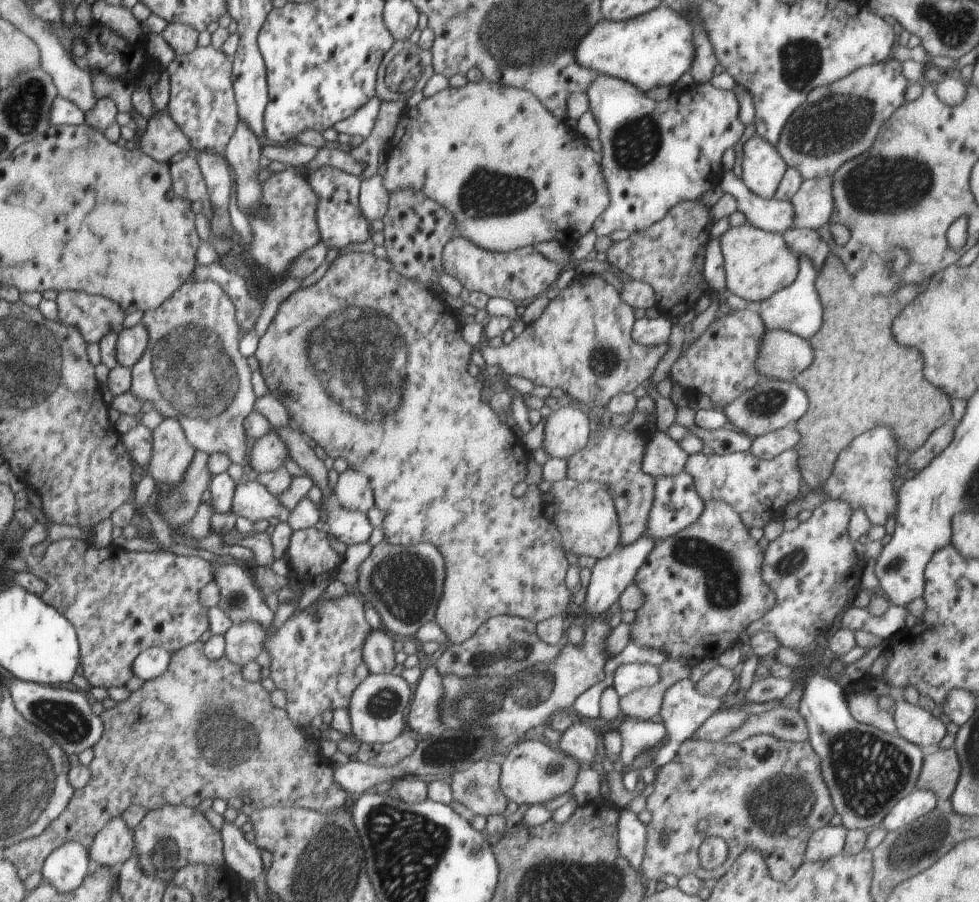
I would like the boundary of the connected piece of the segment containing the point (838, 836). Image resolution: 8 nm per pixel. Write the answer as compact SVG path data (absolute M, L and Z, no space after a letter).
M828 825L815 830L808 840L803 862L818 862L838 856L844 848L846 834L847 830L842 825Z

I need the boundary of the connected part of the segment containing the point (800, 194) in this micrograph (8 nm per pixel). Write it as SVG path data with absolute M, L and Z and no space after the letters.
M831 176L803 180L790 204L794 208L794 224L790 229L818 230L824 227L829 223L834 206Z

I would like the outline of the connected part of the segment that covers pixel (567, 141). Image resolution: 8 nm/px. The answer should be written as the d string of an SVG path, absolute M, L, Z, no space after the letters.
M485 78L480 81L468 81L468 84L462 88L449 86L434 96L422 99L422 102L414 107L406 106L398 129L394 130L386 146L386 156L387 170L382 176L382 184L388 194L394 194L406 188L420 190L424 196L428 196L430 200L436 200L440 206L444 206L452 214L454 224L456 224L456 237L462 236L462 240L470 240L472 244L476 244L478 248L484 248L486 252L514 252L514 250L529 246L536 248L538 244L550 242L550 240L559 241L564 248L571 251L577 240L592 230L598 216L608 208L607 182L599 157L588 145L588 140L575 129L567 126L565 120L554 116L531 92L510 88L509 85L494 84L494 81Z

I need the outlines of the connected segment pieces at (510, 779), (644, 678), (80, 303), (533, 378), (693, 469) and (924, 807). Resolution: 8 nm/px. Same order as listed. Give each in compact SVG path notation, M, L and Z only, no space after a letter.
M524 741L512 749L507 756L500 760L500 786L507 801L514 802L519 807L522 804L534 806L540 804L547 807L554 800L566 792L571 792L576 782L576 776L583 767L572 756L568 756L560 748L540 741Z
M622 663L614 671L613 687L619 697L634 692L644 686L658 684L660 678L659 666L652 664Z
M82 290L64 291L56 301L61 323L78 328L86 344L99 344L110 332L118 334L124 329L125 310L105 296Z
M595 273L589 275L588 278L576 278L574 282L572 281L572 284L570 284L564 290L559 291L558 295L549 301L548 306L542 312L542 316L540 316L538 320L534 320L532 324L527 324L523 332L514 338L508 347L503 345L498 346L498 348L496 348L496 346L484 346L484 348L481 350L481 354L486 364L497 365L504 377L514 375L522 376L522 378L530 380L540 392L544 393L555 388L560 388L564 392L564 395L570 395L573 400L583 403L590 409L594 408L595 406L606 407L614 396L630 394L634 392L638 386L644 384L644 382L648 382L652 376L652 373L654 372L654 369L658 365L658 362L669 349L669 342L664 342L664 344L661 344L658 347L641 346L634 342L634 339L631 337L633 324L635 322L634 311L635 310L629 304L626 304L622 300L621 294L618 293L618 290L616 290L616 286L614 286L614 284L608 284L608 282L602 278L601 274Z
M750 449L730 454L691 454L684 472L693 476L694 490L703 502L722 500L734 507L746 528L764 528L768 522L784 518L786 506L801 496L804 484L797 449L785 450L776 458L754 458Z
M915 788L910 794L899 800L894 808L891 808L886 818L882 820L880 827L888 833L902 830L904 826L914 822L916 818L922 818L924 814L934 810L936 800L938 798L932 790L918 790L918 788Z

